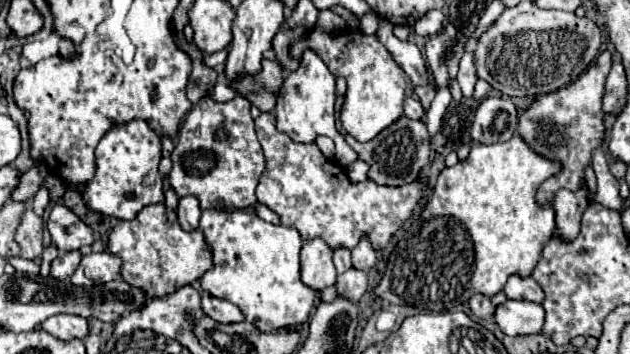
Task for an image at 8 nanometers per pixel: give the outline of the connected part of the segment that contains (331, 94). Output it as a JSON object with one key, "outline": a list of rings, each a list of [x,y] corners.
{"outline":[[[305,50],[301,64],[297,72],[291,72],[285,80],[285,84],[279,91],[280,98],[276,100],[275,112],[277,112],[277,128],[285,132],[291,140],[295,142],[315,142],[317,134],[325,134],[333,138],[335,150],[337,150],[337,160],[343,166],[349,166],[357,160],[357,152],[345,142],[343,134],[337,132],[335,128],[335,76],[329,72],[325,62],[311,50]]]}

